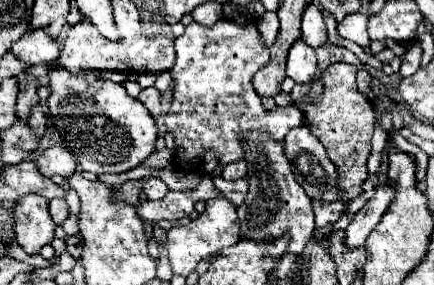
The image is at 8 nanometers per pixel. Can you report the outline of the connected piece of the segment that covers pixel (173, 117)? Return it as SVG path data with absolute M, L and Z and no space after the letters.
M221 18L213 26L201 26L197 22L191 22L181 36L175 38L175 50L177 50L177 62L171 68L173 76L173 102L171 110L165 116L165 126L169 132L175 136L175 154L177 154L177 166L189 168L199 162L199 158L207 150L217 150L221 166L243 158L243 148L241 148L241 138L251 132L251 130L261 130L269 132L275 140L283 140L285 134L295 128L303 126L303 114L297 106L289 104L285 108L275 106L273 110L265 110L261 104L261 98L257 96L251 78L257 70L261 70L269 62L269 48L263 42L263 36L259 32L257 24L247 24L239 26L232 20Z

